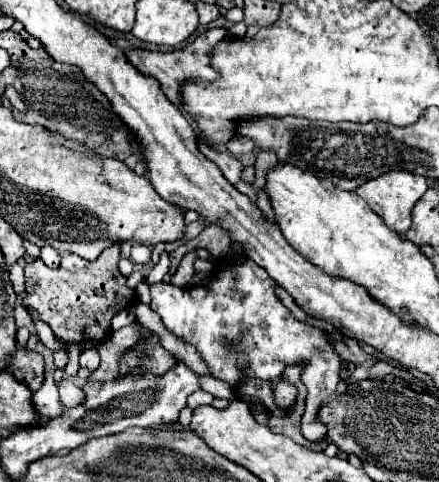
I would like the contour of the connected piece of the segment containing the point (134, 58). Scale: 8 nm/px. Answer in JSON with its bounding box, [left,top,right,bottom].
[125,28,227,104]

